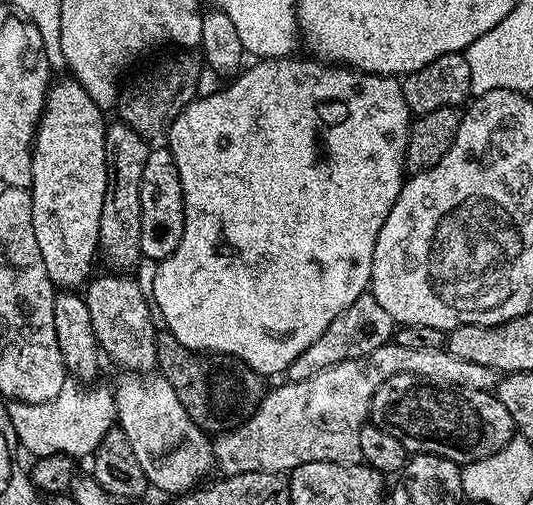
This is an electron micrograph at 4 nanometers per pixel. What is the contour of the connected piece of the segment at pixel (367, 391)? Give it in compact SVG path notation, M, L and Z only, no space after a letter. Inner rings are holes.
M387 343L376 347L366 357L336 363L320 375L303 381L287 380L279 389L271 388L254 413L242 424L213 442L217 468L231 477L248 471L289 474L304 463L363 464L360 455L360 431L370 416L372 395L397 373L410 373L414 378L439 387L453 387L464 393L489 393L500 377L495 370L468 363L445 348L412 351Z

